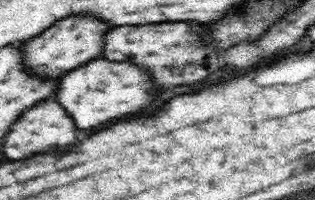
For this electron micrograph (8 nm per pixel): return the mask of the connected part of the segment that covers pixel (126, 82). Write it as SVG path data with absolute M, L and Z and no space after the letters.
M95 58L93 62L79 66L61 78L57 100L67 110L67 114L75 120L77 128L89 130L97 126L109 126L113 120L109 118L125 118L137 114L147 108L151 100L155 100L157 88L149 74L131 62L109 62L105 58Z

